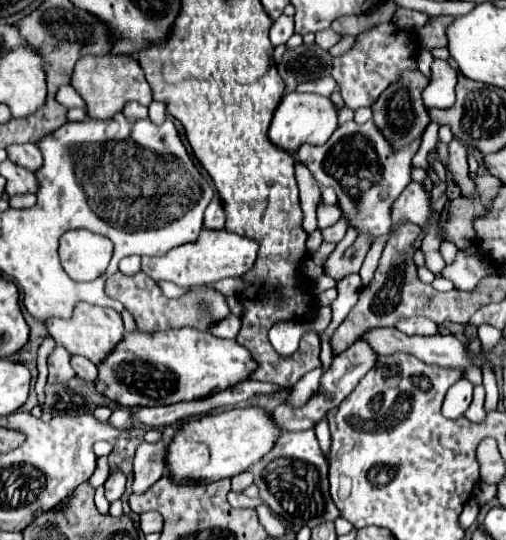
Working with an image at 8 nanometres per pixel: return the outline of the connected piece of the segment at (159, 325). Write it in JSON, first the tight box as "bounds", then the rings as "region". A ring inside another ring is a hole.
{"bounds":[105,272,229,332],"region":[[[117,272],[109,276],[105,292],[109,298],[119,300],[125,310],[131,312],[131,316],[137,322],[137,328],[141,332],[157,332],[157,330],[167,330],[167,328],[181,328],[181,326],[191,326],[199,330],[207,330],[211,324],[223,320],[229,314],[229,306],[223,294],[209,290],[205,286],[193,288],[189,294],[169,300],[161,288],[157,286],[155,280],[151,280],[145,272],[137,272],[133,276],[127,276],[123,272]]]}

